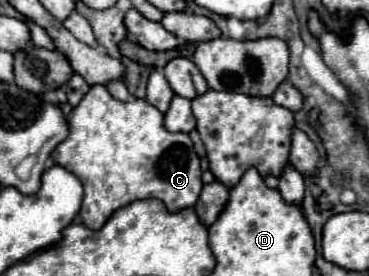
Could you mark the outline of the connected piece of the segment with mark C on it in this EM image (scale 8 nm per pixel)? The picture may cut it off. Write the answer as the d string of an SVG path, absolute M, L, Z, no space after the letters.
M94 85L86 97L74 107L72 117L68 119L70 135L52 151L52 159L70 169L84 187L84 201L80 209L80 217L86 227L100 229L106 219L120 207L136 201L136 199L148 199L158 197L166 203L170 211L180 211L186 207L192 207L200 195L202 189L202 171L200 171L200 159L194 151L192 139L188 133L170 133L164 127L164 115L152 107L146 99L130 99L130 101L118 101L114 99L104 85Z

